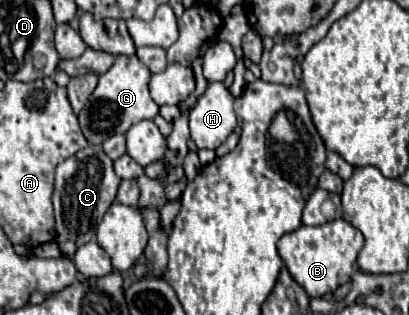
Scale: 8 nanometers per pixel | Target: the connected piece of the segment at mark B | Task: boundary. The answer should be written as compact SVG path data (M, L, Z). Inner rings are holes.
M345 219L327 221L315 227L301 225L297 231L283 235L277 243L277 251L283 263L287 265L293 279L307 291L309 297L329 295L339 285L347 283L351 279L351 273L355 271L355 259L361 247L363 247L361 231L347 223Z

